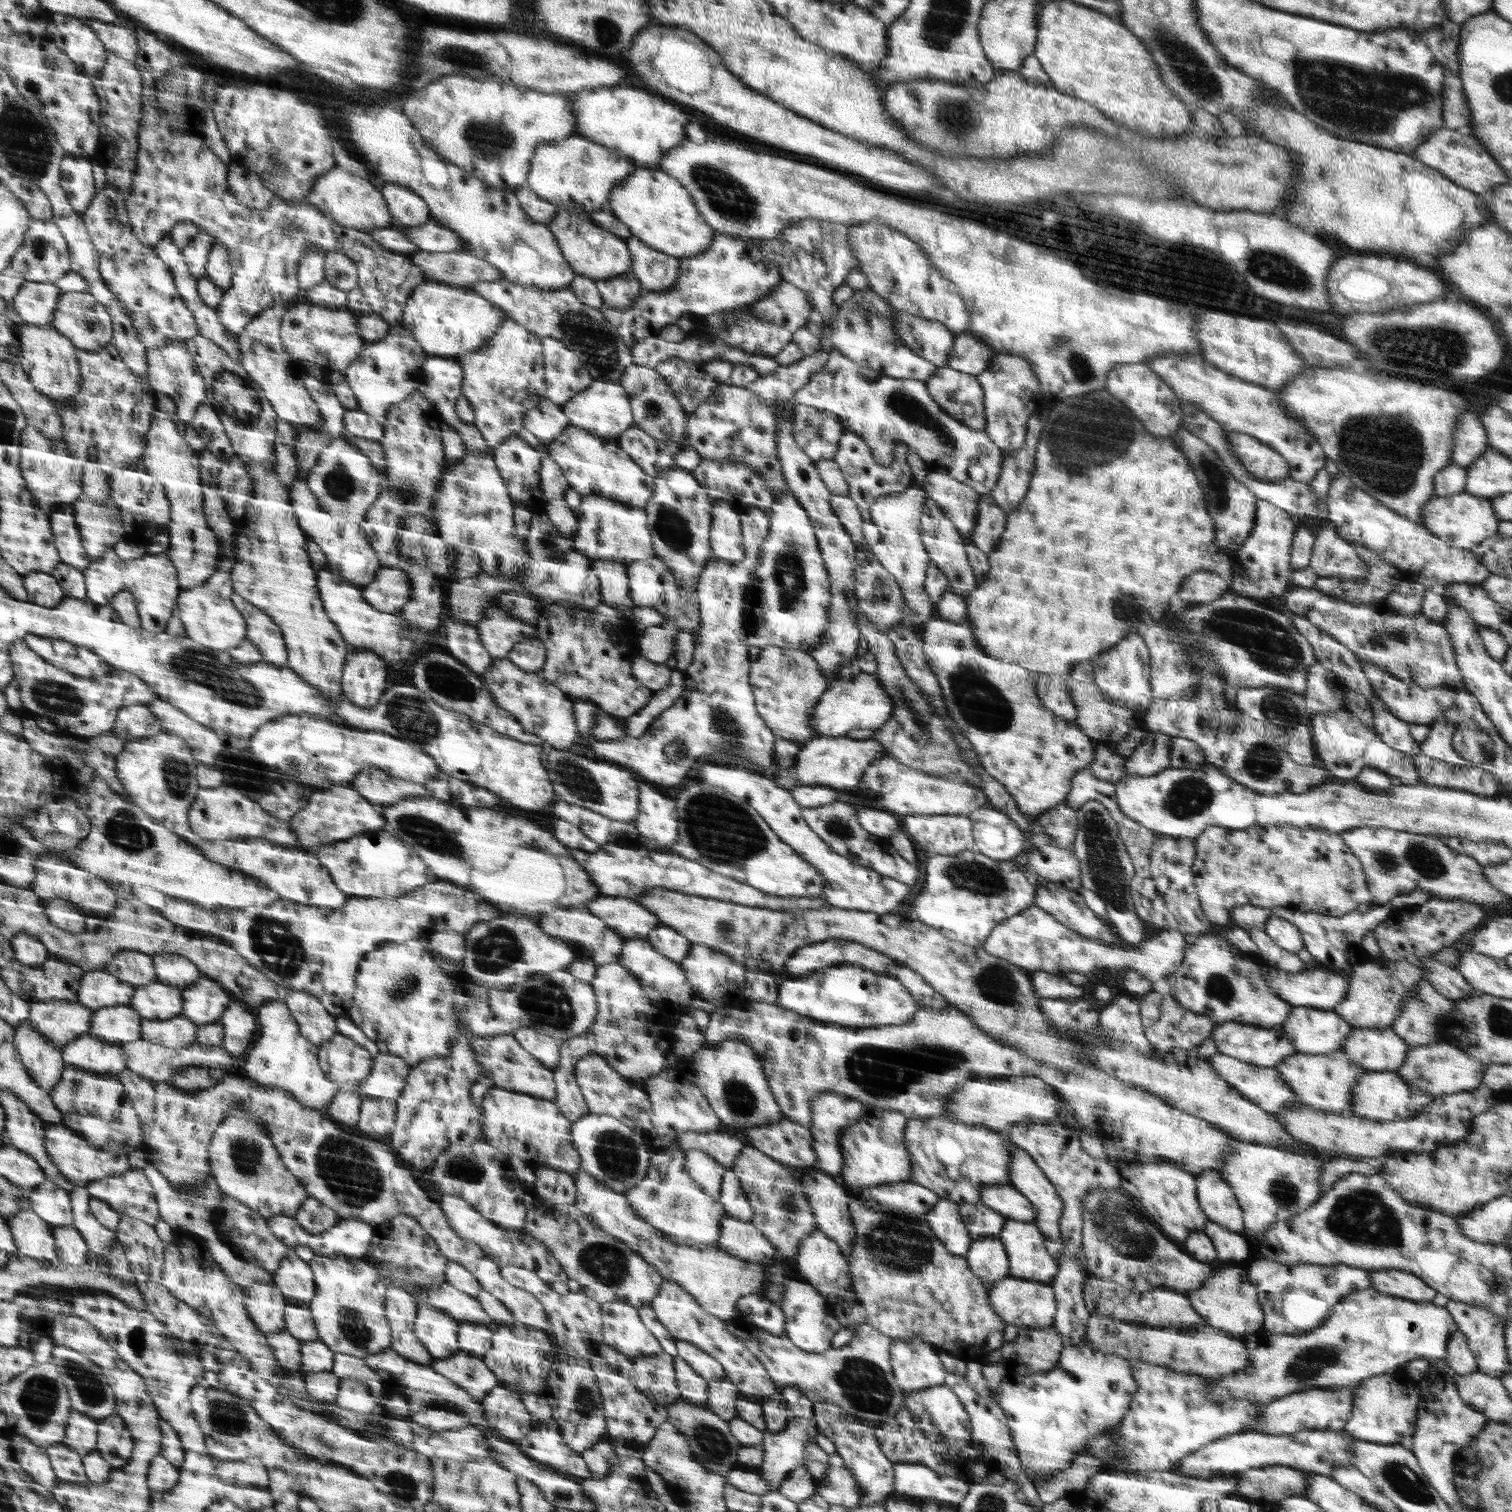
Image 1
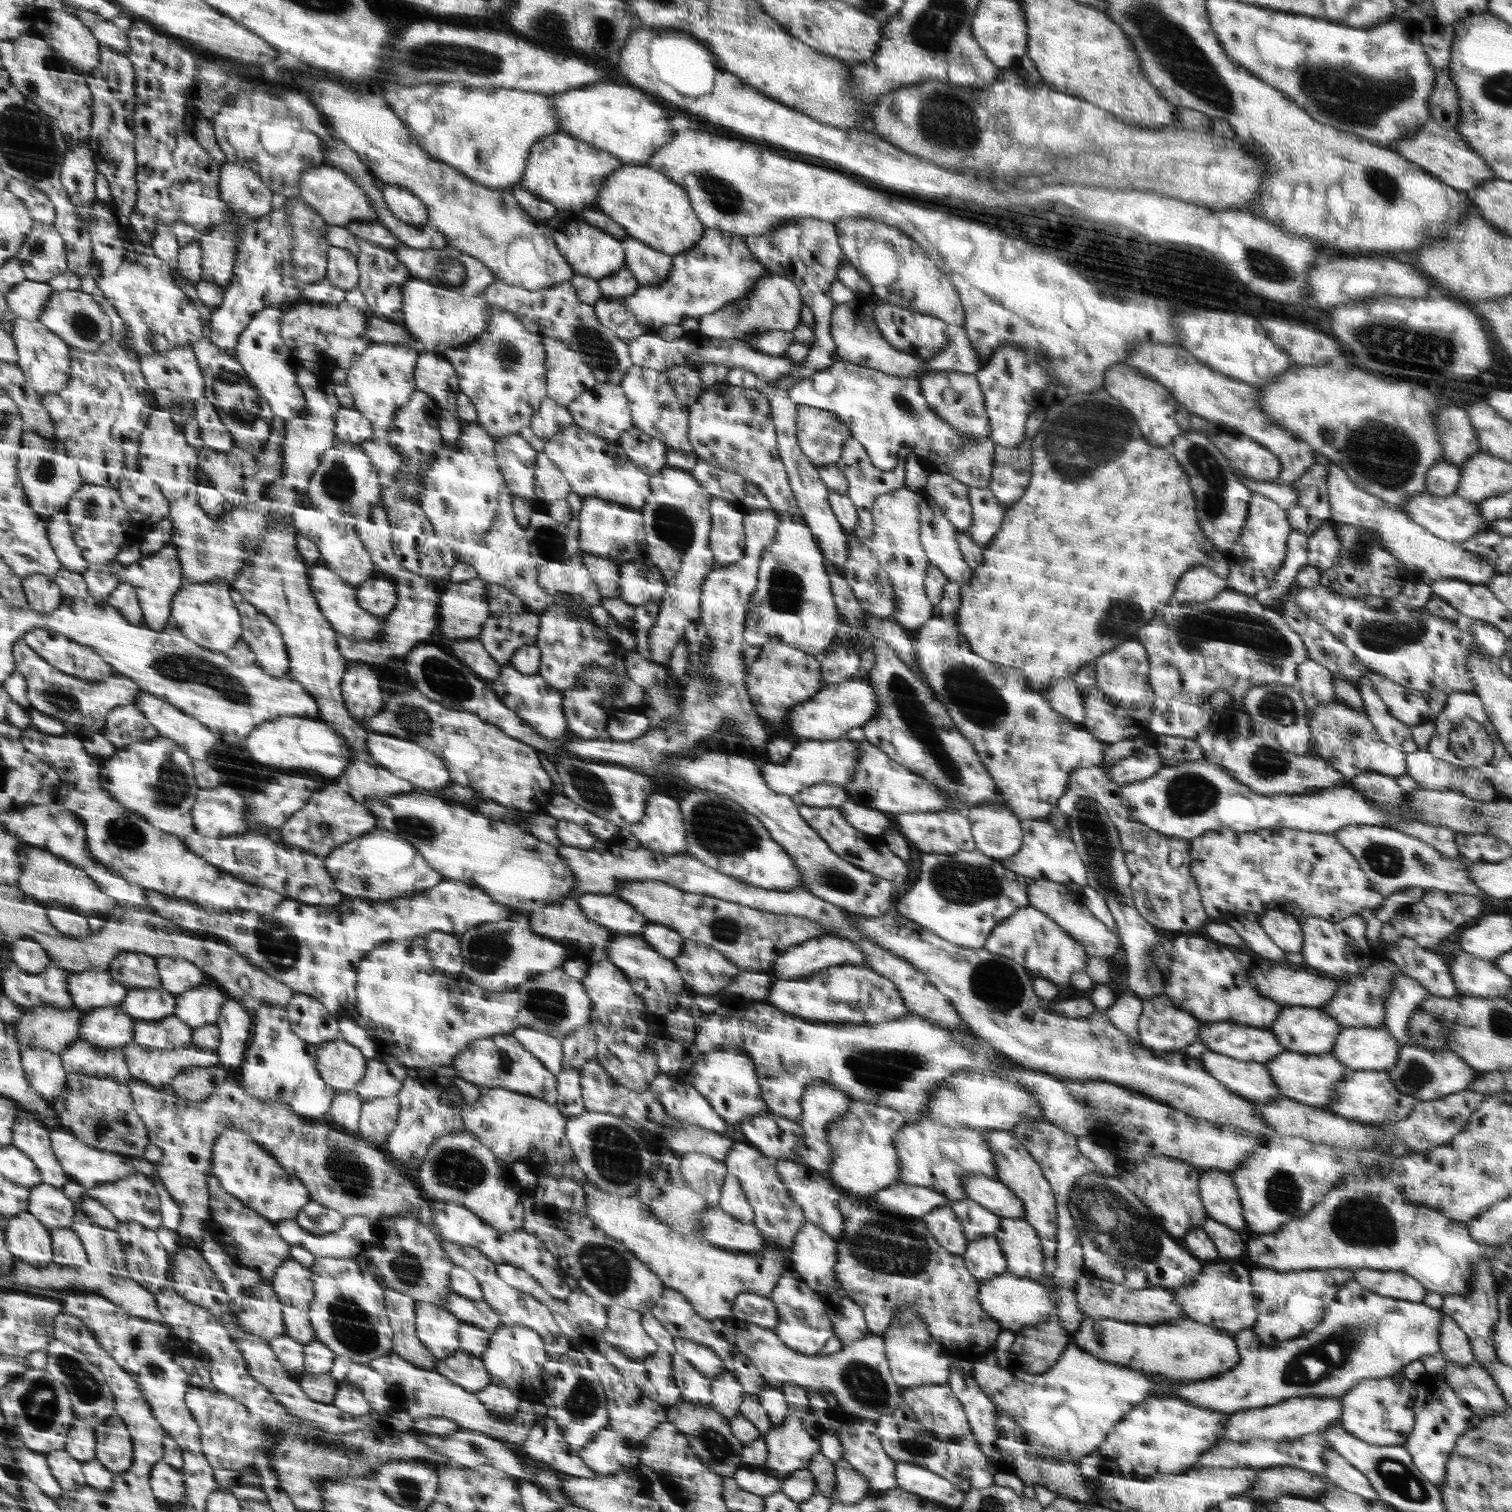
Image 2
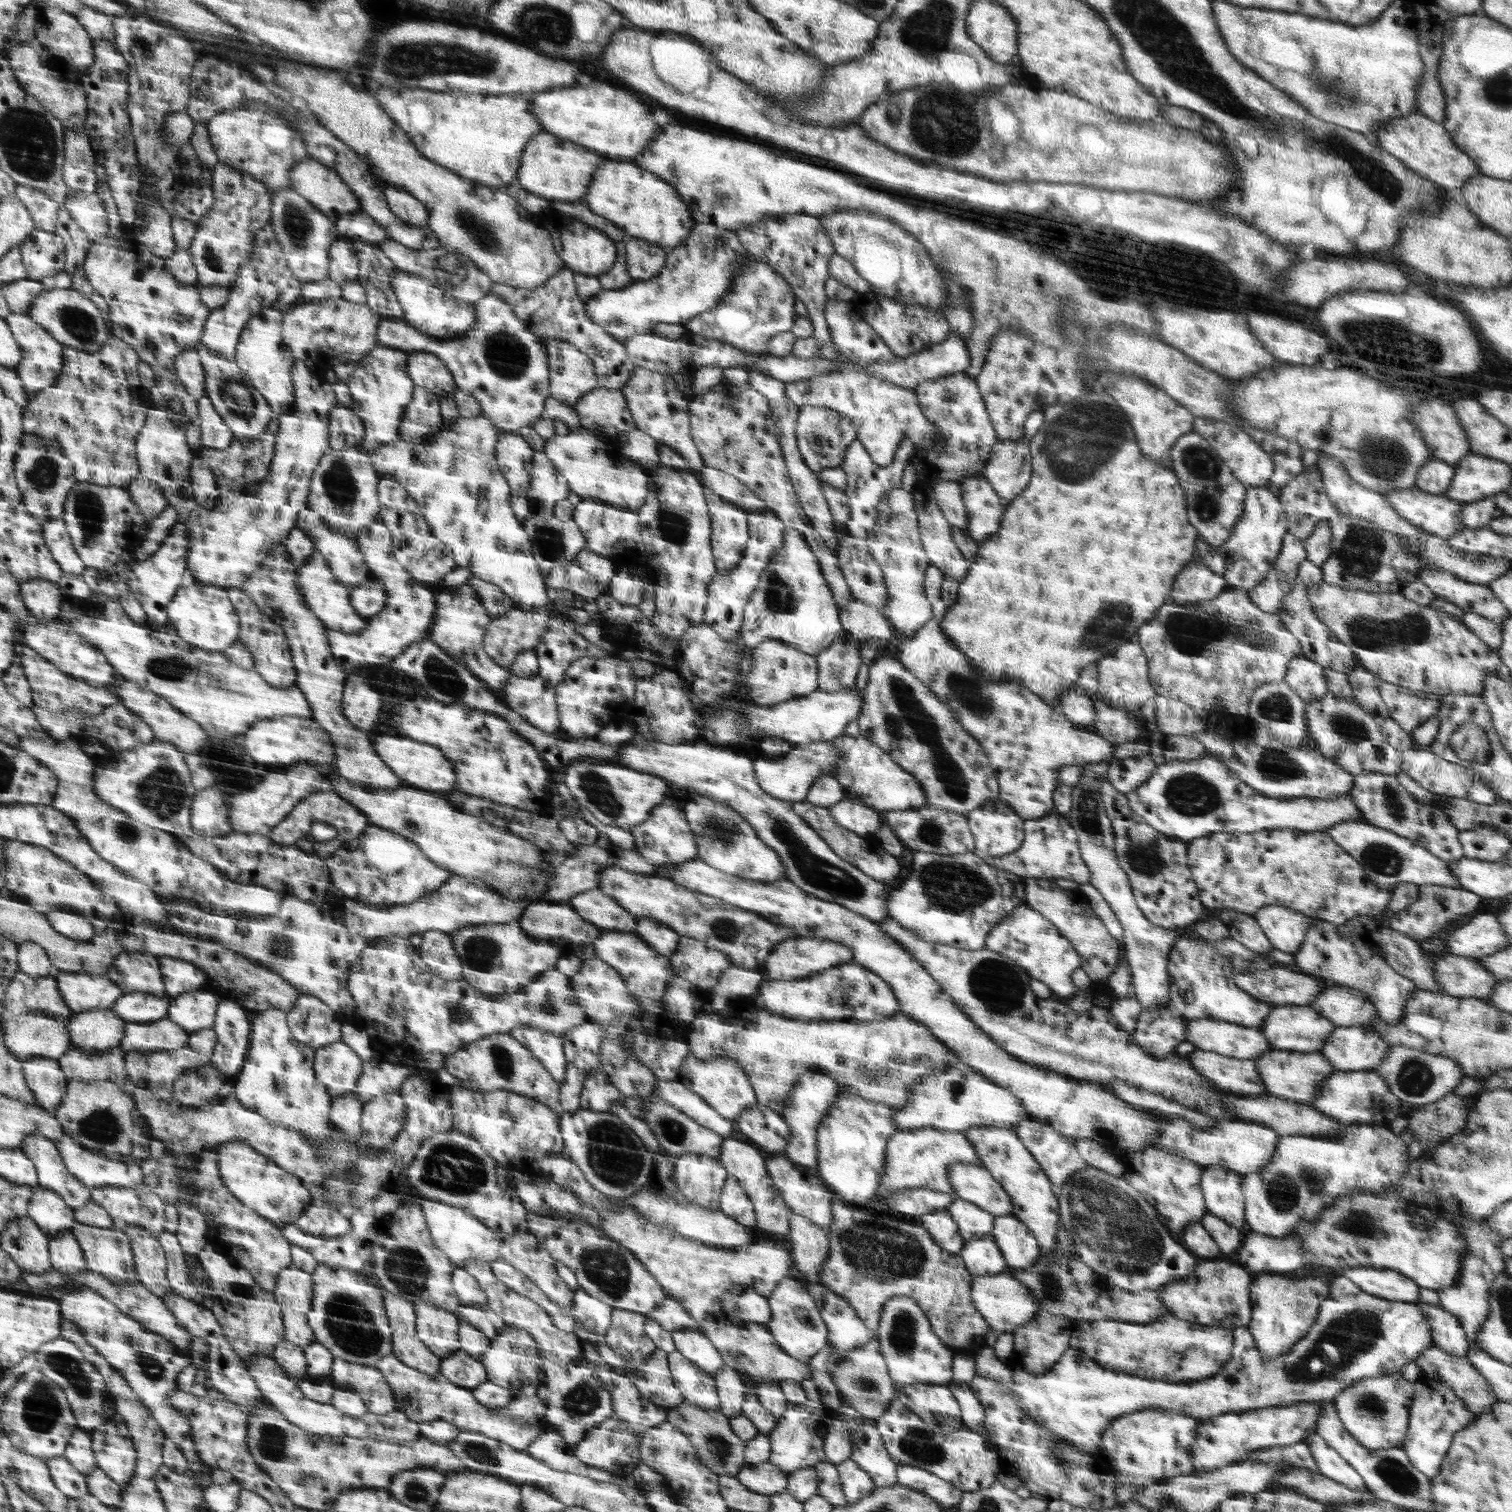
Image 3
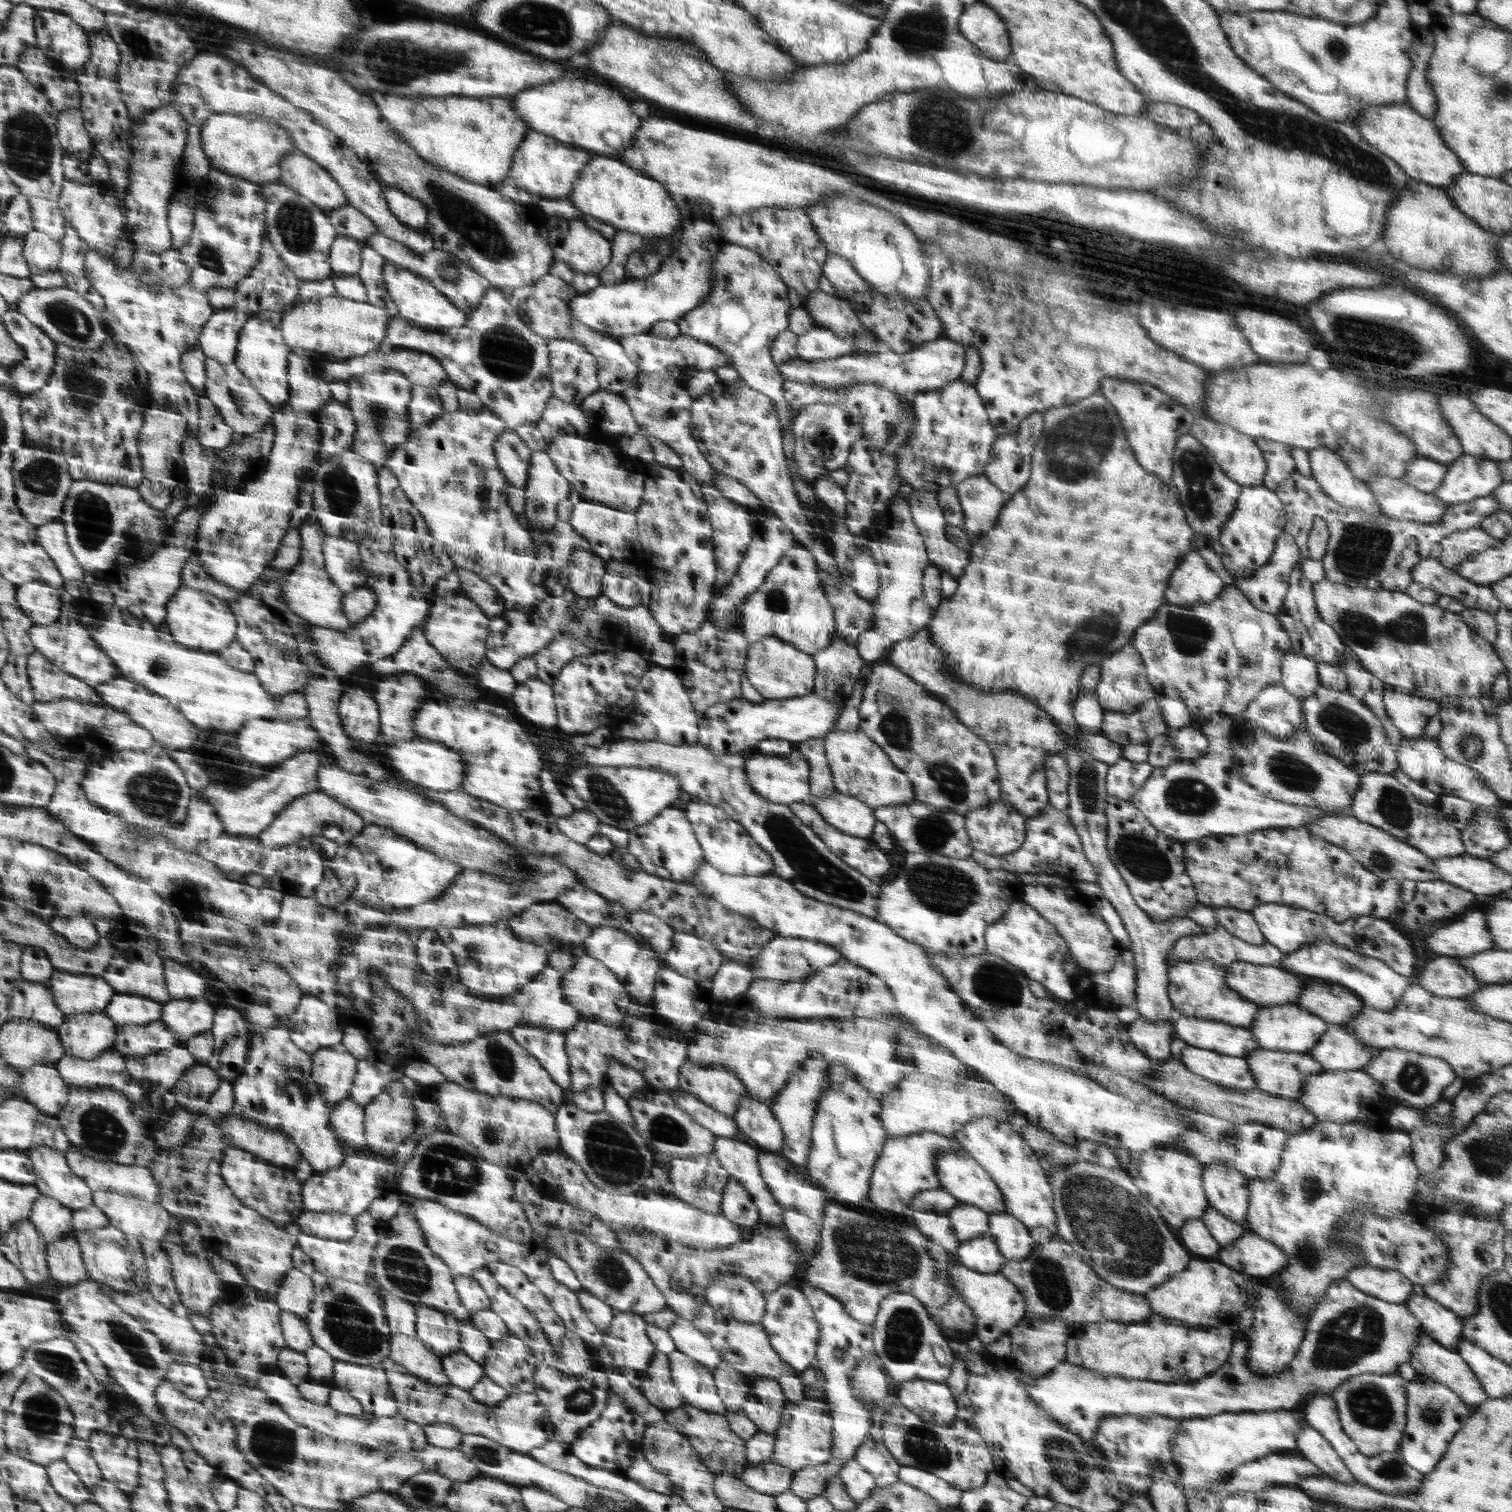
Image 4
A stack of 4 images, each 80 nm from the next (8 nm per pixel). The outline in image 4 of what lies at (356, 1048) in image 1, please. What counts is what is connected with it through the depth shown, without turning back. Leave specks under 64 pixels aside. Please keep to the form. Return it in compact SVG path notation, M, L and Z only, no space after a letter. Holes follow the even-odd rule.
M342 1044L315 1052L314 1080L328 1110L349 1098L358 1070L358 1060Z

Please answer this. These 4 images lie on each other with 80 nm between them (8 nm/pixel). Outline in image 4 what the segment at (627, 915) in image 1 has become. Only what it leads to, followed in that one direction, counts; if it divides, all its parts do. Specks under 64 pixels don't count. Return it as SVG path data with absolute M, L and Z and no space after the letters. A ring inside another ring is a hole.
M585 885L573 886L562 893L556 901L566 910L572 911L579 919L595 927L609 926L609 904L603 896L587 889Z

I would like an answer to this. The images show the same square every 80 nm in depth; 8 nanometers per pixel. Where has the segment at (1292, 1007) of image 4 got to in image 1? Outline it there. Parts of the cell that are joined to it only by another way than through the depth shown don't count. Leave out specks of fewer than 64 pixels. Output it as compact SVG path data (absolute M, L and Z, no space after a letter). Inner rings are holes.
M1294 1007L1281 1025L1284 1035L1303 1054L1328 1054L1340 1051L1344 1040L1354 1032L1342 1017L1332 1010Z

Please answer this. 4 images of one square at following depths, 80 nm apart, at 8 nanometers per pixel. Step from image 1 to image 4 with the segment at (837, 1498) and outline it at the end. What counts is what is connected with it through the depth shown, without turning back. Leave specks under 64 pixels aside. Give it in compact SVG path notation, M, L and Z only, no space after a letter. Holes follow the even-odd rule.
M854 1458L846 1461L838 1476L842 1479L845 1491L857 1504L866 1501L877 1488L874 1475Z

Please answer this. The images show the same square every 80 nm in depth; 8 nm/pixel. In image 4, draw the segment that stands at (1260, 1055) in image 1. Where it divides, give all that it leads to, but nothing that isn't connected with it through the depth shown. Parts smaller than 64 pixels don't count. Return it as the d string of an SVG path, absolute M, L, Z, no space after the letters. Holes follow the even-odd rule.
M1181 1014L1173 1016L1177 1038L1186 1045L1233 1057L1244 1057L1260 1049L1248 1027L1206 1021Z

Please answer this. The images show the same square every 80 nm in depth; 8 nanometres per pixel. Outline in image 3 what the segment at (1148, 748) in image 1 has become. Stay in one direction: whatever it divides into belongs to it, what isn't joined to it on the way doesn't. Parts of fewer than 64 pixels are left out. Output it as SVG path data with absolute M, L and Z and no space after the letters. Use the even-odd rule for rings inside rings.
M1148 754L1143 757L1127 757L1109 763L1107 780L1118 792L1126 795L1152 777L1156 770L1157 763Z

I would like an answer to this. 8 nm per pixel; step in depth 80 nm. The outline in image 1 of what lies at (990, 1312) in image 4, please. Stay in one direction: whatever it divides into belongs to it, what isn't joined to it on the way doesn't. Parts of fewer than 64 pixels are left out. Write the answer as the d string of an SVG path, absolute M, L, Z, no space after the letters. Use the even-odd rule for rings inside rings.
M1008 1276L1000 1281L991 1282L992 1290L989 1294L989 1303L993 1311L1003 1318L1006 1325L1026 1325L1032 1327L1053 1326L1056 1320L1057 1299L1056 1292L1046 1283L1031 1281L1018 1277Z

